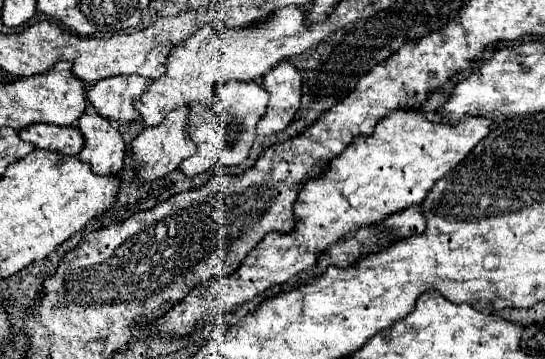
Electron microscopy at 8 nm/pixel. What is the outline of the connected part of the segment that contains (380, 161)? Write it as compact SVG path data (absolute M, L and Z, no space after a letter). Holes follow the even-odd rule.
M394 110L386 114L384 118L378 120L376 128L372 134L360 134L356 136L350 146L330 162L328 172L324 172L320 178L306 182L304 190L300 190L298 200L294 204L294 214L296 214L296 228L288 234L268 234L250 254L244 258L242 266L230 274L228 278L212 278L206 284L194 286L194 290L178 302L162 320L152 322L156 324L156 330L160 334L170 332L170 334L188 334L194 330L198 322L212 322L216 316L234 310L240 304L250 302L256 294L274 290L282 284L292 282L298 274L312 270L316 264L320 252L324 252L336 238L344 238L344 234L352 234L358 226L366 226L372 222L378 222L380 218L386 218L388 214L408 208L410 204L420 204L430 188L436 184L436 180L444 178L448 170L454 170L470 152L472 148L484 140L490 134L492 120L482 118L482 116L466 116L458 124L442 124L442 122L430 122L426 120L426 114L420 110ZM176 322L184 322L180 330L168 330L168 326L176 326Z

